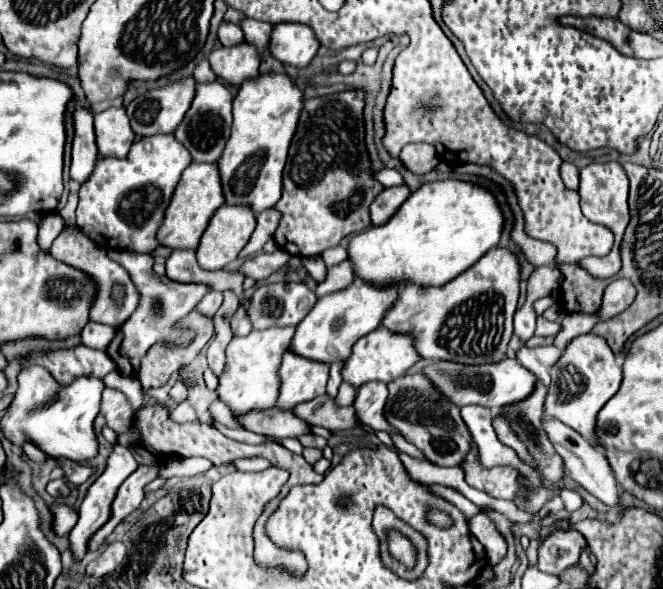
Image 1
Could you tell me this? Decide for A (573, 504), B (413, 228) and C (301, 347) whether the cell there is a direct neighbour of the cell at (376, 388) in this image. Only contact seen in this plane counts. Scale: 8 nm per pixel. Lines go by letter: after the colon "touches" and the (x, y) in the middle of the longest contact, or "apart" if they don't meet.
A: apart
B: apart
C: apart

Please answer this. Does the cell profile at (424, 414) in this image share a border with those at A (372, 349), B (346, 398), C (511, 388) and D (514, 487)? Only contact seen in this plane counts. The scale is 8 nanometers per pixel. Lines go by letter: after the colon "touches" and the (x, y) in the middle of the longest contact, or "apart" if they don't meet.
A: touches (396, 379)
B: apart
C: touches (439, 390)
D: touches (466, 453)

